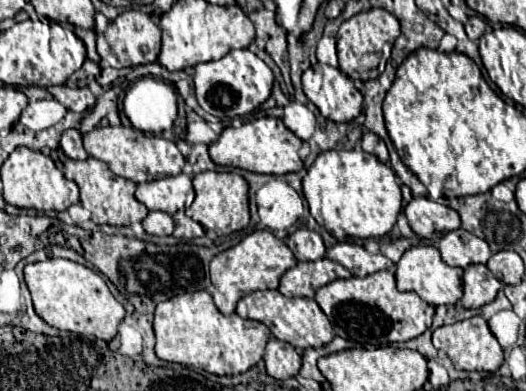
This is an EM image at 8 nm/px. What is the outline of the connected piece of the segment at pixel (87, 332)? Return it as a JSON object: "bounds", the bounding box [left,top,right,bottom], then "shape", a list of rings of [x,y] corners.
{"bounds":[25,258,125,340],"shape":[[[47,258],[45,262],[27,264],[25,284],[31,292],[35,312],[57,330],[75,332],[83,338],[111,340],[117,334],[121,320],[125,318],[125,308],[111,294],[101,274],[83,264],[65,258]]]}

